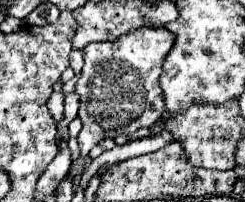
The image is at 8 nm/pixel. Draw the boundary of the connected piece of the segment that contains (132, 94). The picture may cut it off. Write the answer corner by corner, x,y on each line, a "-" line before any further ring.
165,26
139,28
113,42
95,42
83,50
85,66
75,86
83,130
79,132
79,156
71,164
71,176
83,172
89,160
89,150
103,138
115,138
121,132
133,134
143,126
153,126
161,118
165,112
165,100
159,76
173,42
175,38

